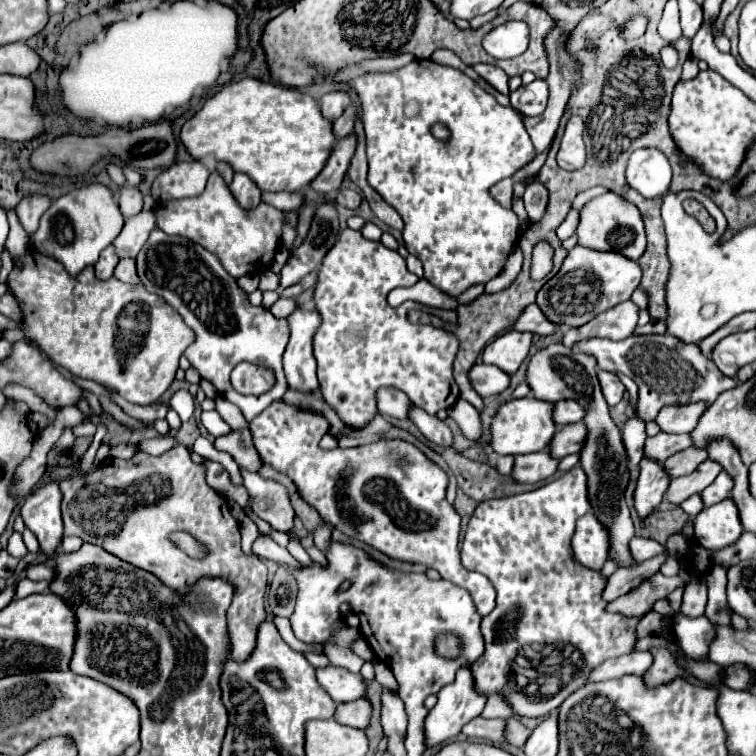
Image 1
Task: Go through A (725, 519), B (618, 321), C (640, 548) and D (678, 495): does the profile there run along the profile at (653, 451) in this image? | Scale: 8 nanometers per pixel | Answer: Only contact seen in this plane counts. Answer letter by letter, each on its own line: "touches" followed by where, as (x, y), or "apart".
A: apart
B: apart
C: apart
D: apart

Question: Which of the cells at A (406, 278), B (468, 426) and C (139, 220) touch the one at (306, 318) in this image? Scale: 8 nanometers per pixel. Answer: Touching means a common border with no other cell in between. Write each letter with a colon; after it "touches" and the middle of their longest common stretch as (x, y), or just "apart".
A: touches (312, 347)
B: apart
C: apart

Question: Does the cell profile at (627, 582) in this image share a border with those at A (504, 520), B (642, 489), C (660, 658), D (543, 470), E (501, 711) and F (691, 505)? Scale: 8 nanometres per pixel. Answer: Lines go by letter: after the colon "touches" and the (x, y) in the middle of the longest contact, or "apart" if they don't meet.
A: touches (603, 591)
B: apart
C: apart
D: apart
E: apart
F: apart

